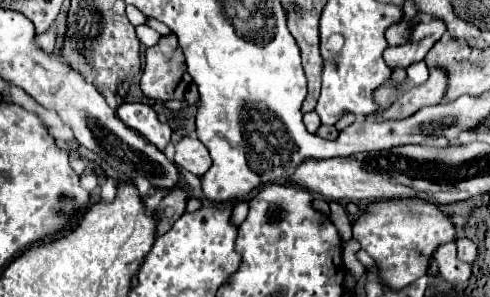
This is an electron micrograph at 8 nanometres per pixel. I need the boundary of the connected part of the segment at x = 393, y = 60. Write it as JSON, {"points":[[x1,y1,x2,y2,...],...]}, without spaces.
{"points":[[441,20,419,22,407,44,395,46,395,48,389,46,383,52,385,64,391,70,397,70,397,68,407,68,407,66,423,60,425,54,431,50,431,46,443,36,443,32,445,32,445,24]]}

